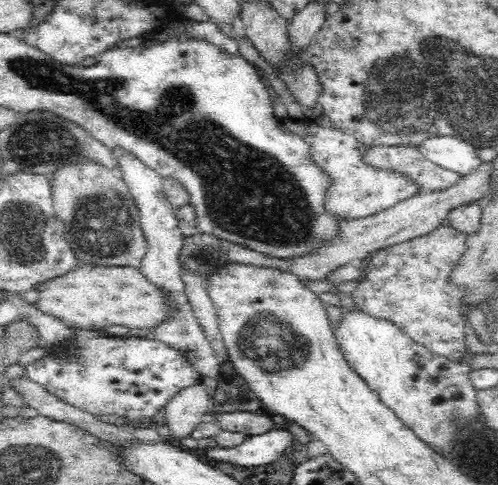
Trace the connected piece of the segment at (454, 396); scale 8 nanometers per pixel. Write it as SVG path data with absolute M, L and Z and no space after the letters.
M340 306L336 312L333 312L333 316L334 340L352 370L357 372L368 387L380 397L380 400L391 408L420 440L427 442L441 455L444 452L450 452L450 446L452 446L450 442L454 439L454 432L458 426L464 428L466 424L474 422L476 414L480 411L477 391L469 380L472 371L470 367L430 352L426 347L404 334L404 331L396 327L394 323L368 315L364 311L348 312Z

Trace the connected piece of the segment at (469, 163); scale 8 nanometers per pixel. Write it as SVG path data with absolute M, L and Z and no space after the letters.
M434 134L430 138L424 138L417 147L430 162L461 176L476 172L482 164L474 144L452 136Z

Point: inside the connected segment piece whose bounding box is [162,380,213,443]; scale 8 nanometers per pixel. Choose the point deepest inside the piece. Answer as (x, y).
(183, 413)

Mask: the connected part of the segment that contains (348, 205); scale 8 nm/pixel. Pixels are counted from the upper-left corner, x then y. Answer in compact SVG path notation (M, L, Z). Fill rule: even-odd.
M285 118L279 120L278 127L292 133L308 145L308 157L330 175L330 184L324 192L324 209L338 220L360 219L380 210L386 210L397 202L406 200L420 192L409 176L395 172L391 168L378 168L363 161L365 152L372 146L358 142L356 138L333 126L322 126L314 120L298 124Z

